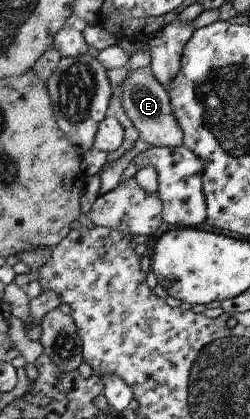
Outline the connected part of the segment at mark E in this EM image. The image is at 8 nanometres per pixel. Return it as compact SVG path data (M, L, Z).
M150 65L127 72L121 86L121 105L142 141L152 147L176 148L183 145L183 130L173 113L167 90L156 80Z

